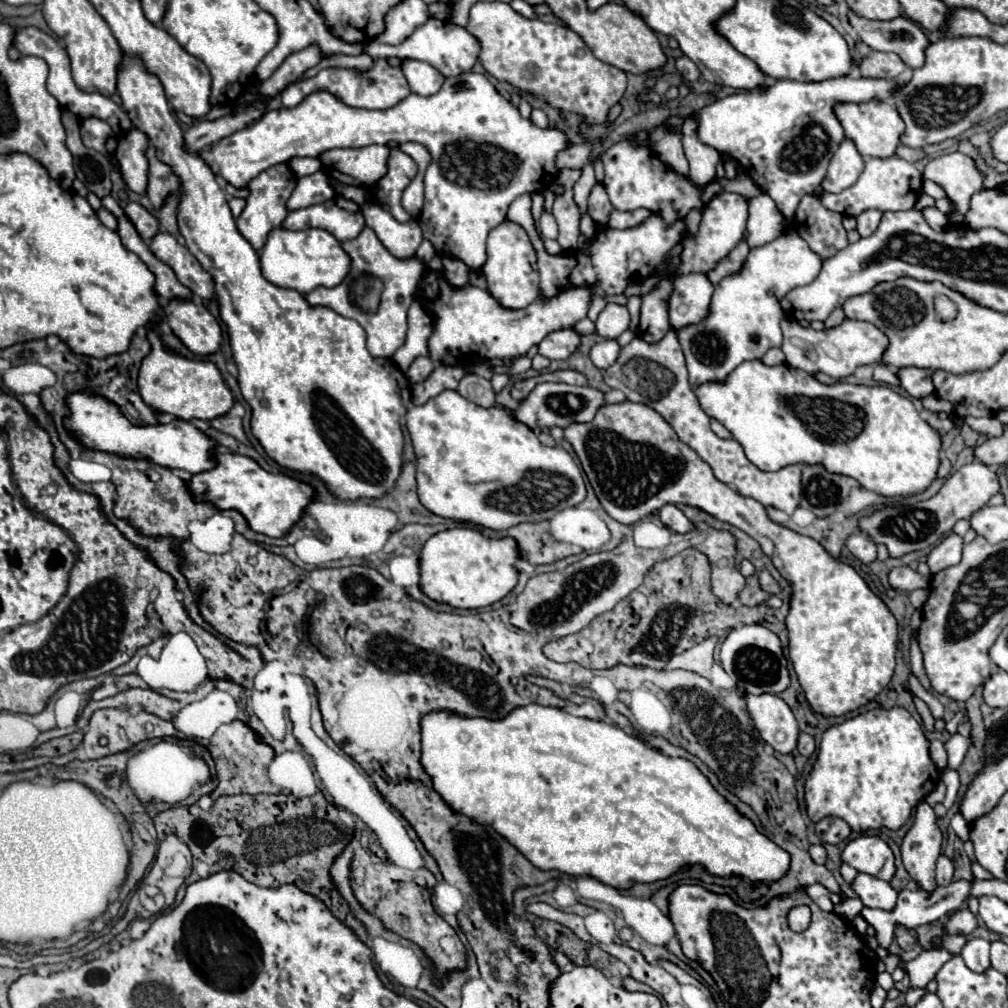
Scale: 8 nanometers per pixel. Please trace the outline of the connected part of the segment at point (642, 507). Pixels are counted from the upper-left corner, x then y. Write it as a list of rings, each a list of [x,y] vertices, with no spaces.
[[[630,401],[604,405],[592,423],[574,423],[564,429],[600,505],[612,519],[632,525],[666,503],[684,503],[700,507],[756,539],[794,589],[786,617],[790,655],[796,655],[790,661],[808,703],[816,713],[830,717],[866,705],[890,683],[894,673],[898,639],[894,615],[850,565],[830,557],[818,541],[770,521],[764,505],[718,481],[710,465],[674,435],[660,413]]]

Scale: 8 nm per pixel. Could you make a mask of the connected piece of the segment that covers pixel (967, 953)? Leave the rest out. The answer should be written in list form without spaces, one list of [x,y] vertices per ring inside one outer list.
[[[970,939],[960,955],[966,967],[976,973],[984,973],[990,967],[990,943],[986,939]]]

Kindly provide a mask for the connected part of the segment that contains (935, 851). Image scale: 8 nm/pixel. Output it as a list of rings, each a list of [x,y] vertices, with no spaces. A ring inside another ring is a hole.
[[[924,801],[916,807],[912,829],[902,841],[902,863],[908,875],[920,885],[920,889],[932,893],[936,889],[934,865],[940,855],[942,833],[936,825],[934,809]]]

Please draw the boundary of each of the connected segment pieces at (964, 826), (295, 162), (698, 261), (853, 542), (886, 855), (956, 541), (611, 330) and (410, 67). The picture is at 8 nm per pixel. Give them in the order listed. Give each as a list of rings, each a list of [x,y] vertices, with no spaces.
[[[960,812],[953,816],[950,827],[961,840],[966,841],[969,839],[970,824],[962,817]]]
[[[295,157],[291,159],[288,164],[297,178],[315,173],[322,168],[322,163],[319,160],[319,157]]]
[[[720,193],[702,209],[702,223],[696,235],[688,235],[682,239],[682,263],[678,267],[678,275],[686,273],[708,273],[722,257],[726,257],[740,239],[744,239],[748,221],[748,201],[736,193]]]
[[[852,533],[846,537],[846,547],[860,563],[872,563],[876,559],[876,545],[862,533]]]
[[[872,835],[852,839],[842,851],[842,861],[852,865],[860,873],[868,873],[884,881],[890,881],[896,871],[890,847],[880,837]]]
[[[952,533],[930,551],[930,555],[926,559],[926,563],[930,567],[930,575],[936,575],[936,573],[940,573],[940,569],[960,563],[960,557],[962,557],[962,537]]]
[[[608,303],[596,321],[596,333],[604,339],[616,339],[630,325],[630,313],[624,305]]]
[[[402,61],[402,73],[410,85],[410,91],[416,95],[432,95],[438,93],[444,83],[444,75],[424,61]]]

